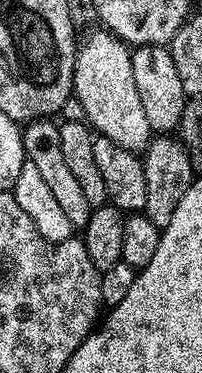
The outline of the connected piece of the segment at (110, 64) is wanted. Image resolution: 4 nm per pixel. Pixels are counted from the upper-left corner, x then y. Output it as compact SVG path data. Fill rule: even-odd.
M101 31L92 35L86 46L77 51L73 93L83 105L85 117L93 129L124 150L140 156L148 151L154 133L145 117L140 94L137 93L135 71L132 70L131 62L133 53L125 41L109 31Z

